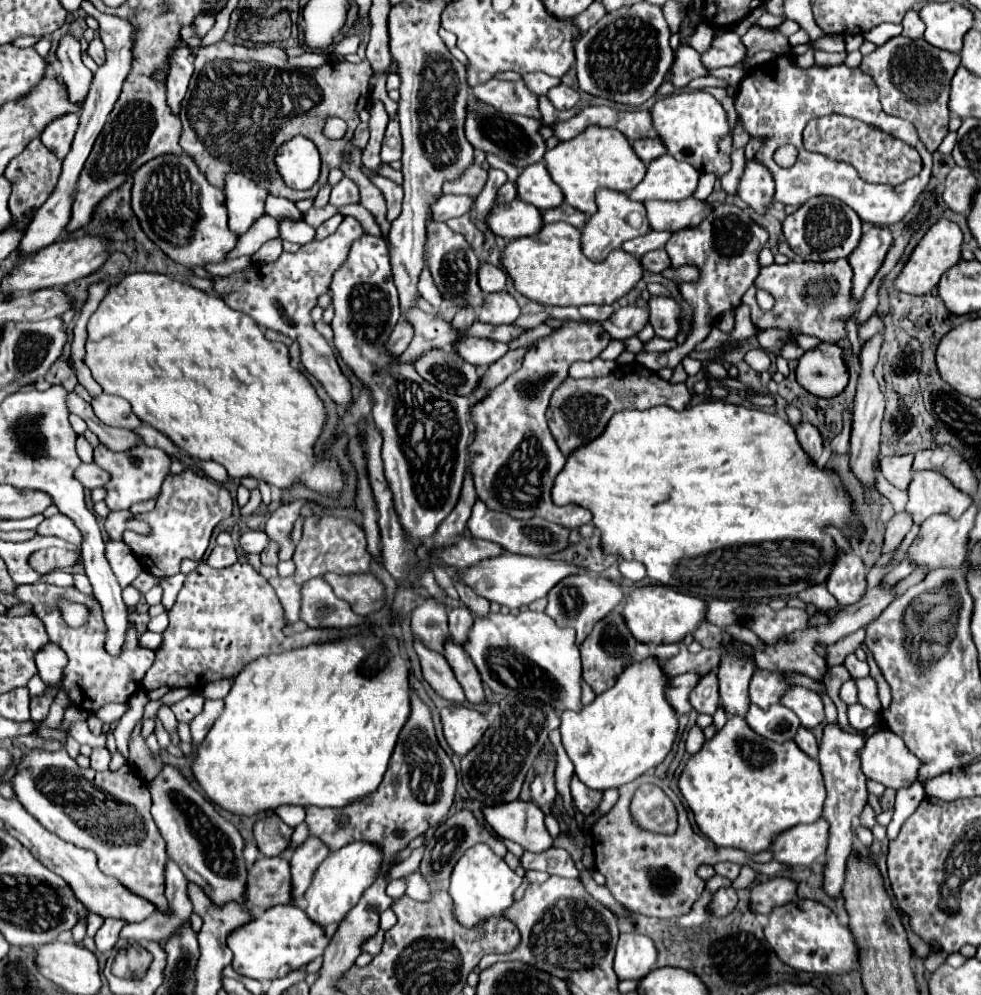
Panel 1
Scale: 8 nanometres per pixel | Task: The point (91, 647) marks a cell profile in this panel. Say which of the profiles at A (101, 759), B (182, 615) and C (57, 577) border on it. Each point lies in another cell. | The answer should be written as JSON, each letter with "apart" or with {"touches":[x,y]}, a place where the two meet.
{"A":"apart","B":{"touches":[148,668]},"C":{"touches":[44,582]}}

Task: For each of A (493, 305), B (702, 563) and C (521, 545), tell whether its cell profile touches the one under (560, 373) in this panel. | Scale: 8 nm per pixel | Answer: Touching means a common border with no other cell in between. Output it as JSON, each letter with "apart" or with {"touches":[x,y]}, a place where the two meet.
{"A":"apart","B":{"touches":[568,503]},"C":{"touches":[522,519]}}

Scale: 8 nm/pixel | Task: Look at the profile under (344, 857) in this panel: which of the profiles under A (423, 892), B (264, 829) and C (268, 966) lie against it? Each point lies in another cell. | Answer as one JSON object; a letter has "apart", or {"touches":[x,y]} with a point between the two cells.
{"A":"apart","B":"apart","C":{"touches":[311,918]}}

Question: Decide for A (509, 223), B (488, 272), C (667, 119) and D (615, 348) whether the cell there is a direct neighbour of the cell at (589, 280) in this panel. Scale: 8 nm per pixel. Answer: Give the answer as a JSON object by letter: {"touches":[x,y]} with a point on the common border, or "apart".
{"A":{"touches":[527,236]},"B":{"touches":[505,271]},"C":"apart","D":"apart"}

